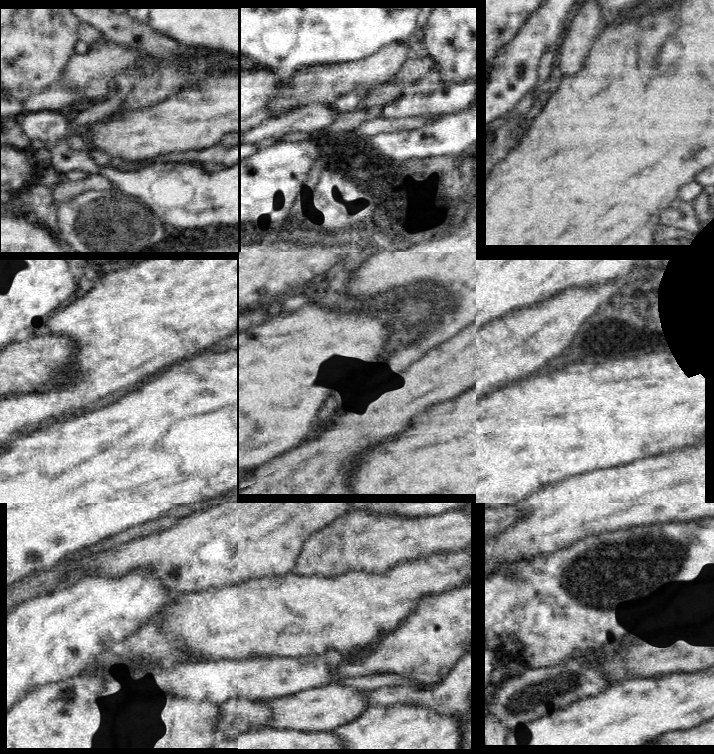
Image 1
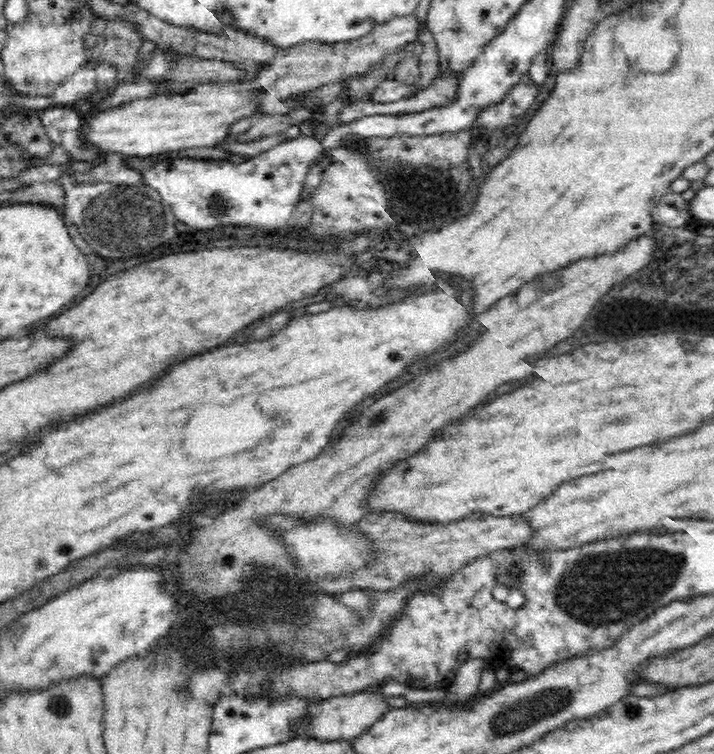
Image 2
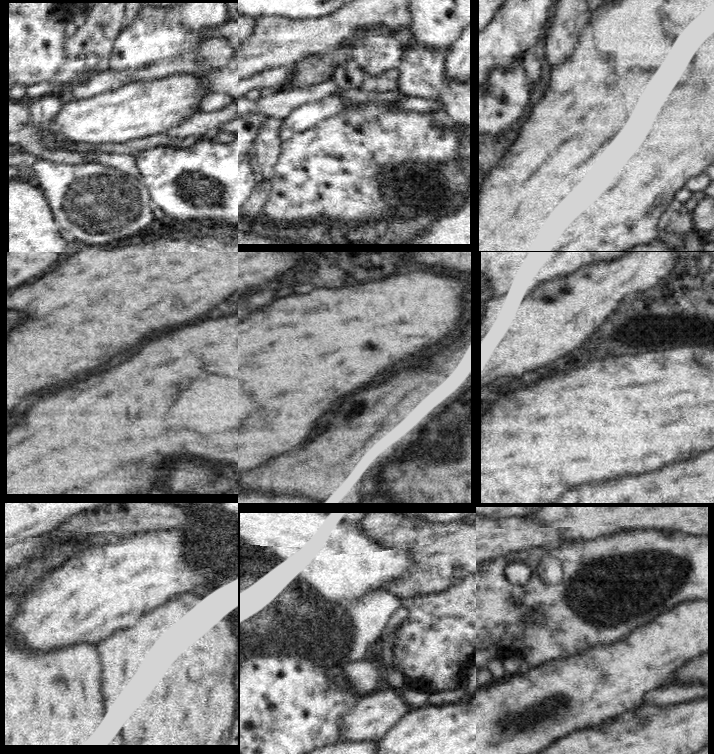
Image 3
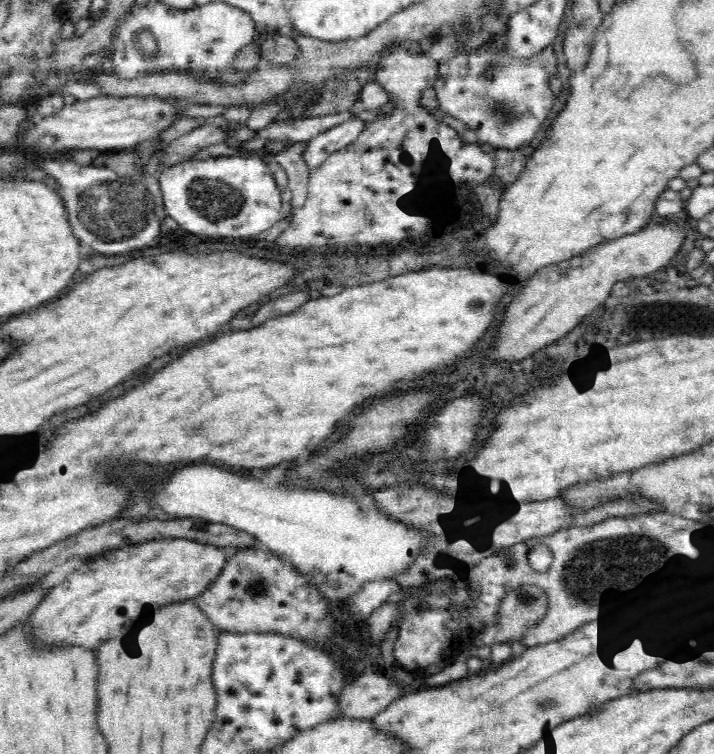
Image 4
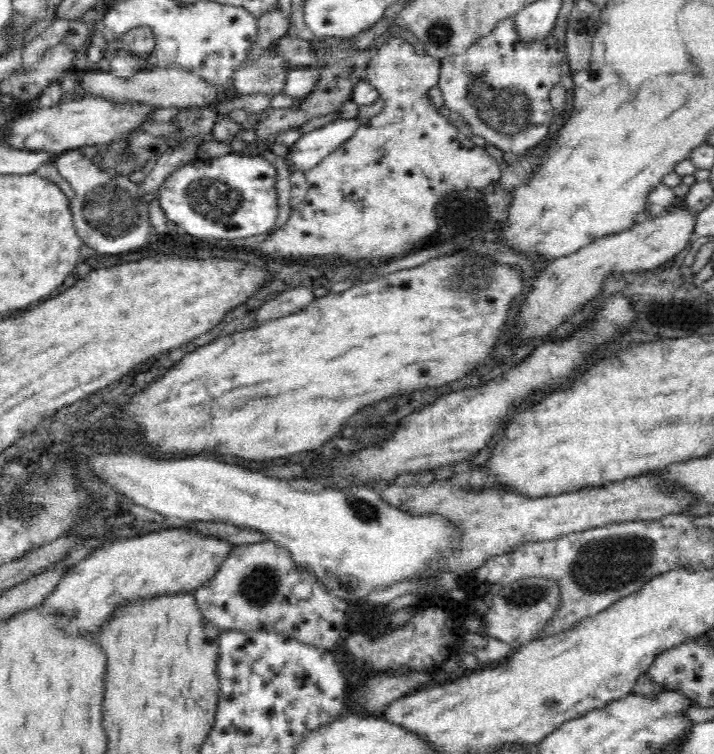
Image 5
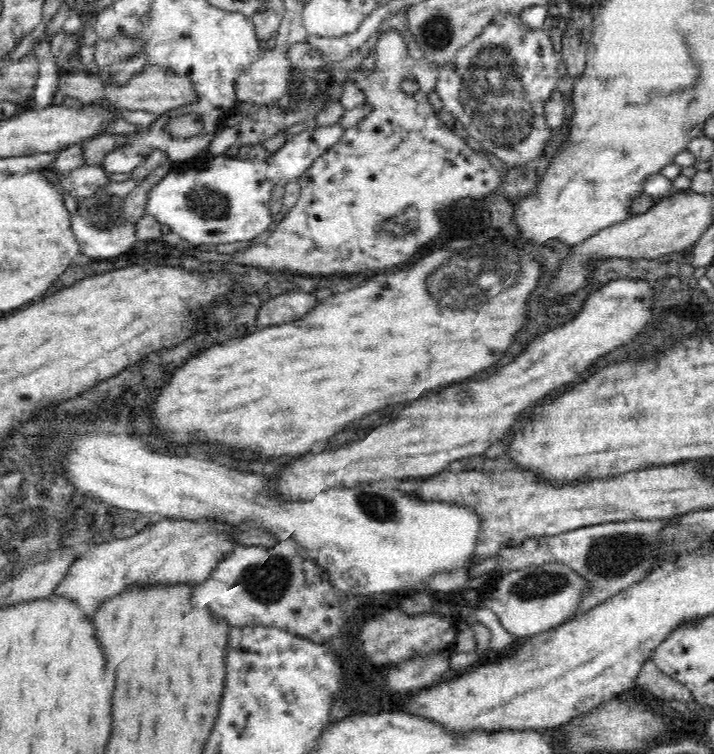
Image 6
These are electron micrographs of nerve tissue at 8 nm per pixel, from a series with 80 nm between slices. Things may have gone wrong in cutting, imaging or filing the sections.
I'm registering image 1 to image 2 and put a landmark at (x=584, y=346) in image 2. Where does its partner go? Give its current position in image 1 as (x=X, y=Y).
(x=572, y=363)

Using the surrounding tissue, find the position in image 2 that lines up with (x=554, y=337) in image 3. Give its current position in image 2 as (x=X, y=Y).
(x=545, y=324)

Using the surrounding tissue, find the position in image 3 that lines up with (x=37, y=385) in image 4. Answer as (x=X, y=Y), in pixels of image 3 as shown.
(x=17, y=361)

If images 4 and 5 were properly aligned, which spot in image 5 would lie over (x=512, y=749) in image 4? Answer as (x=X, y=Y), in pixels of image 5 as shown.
(x=512, y=749)

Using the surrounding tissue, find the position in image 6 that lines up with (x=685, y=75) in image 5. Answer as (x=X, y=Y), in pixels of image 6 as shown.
(x=680, y=80)

